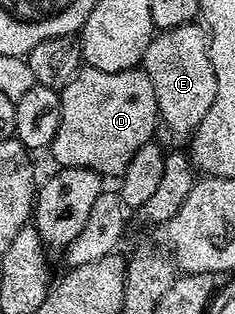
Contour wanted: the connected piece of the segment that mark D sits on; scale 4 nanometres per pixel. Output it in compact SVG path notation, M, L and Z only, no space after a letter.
M85 65L67 86L61 88L59 94L59 133L55 133L51 148L58 168L78 167L91 169L102 177L119 177L138 149L157 134L159 116L155 85L151 85L144 70L107 73Z

